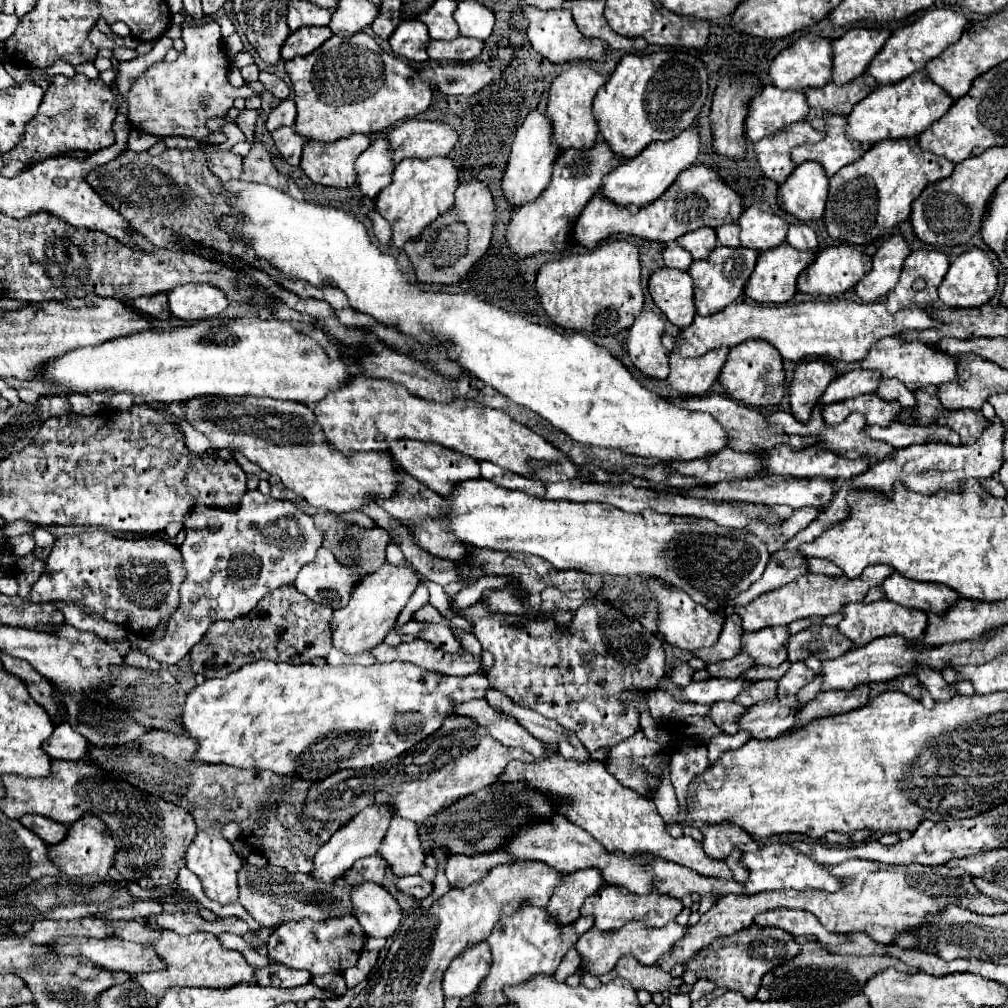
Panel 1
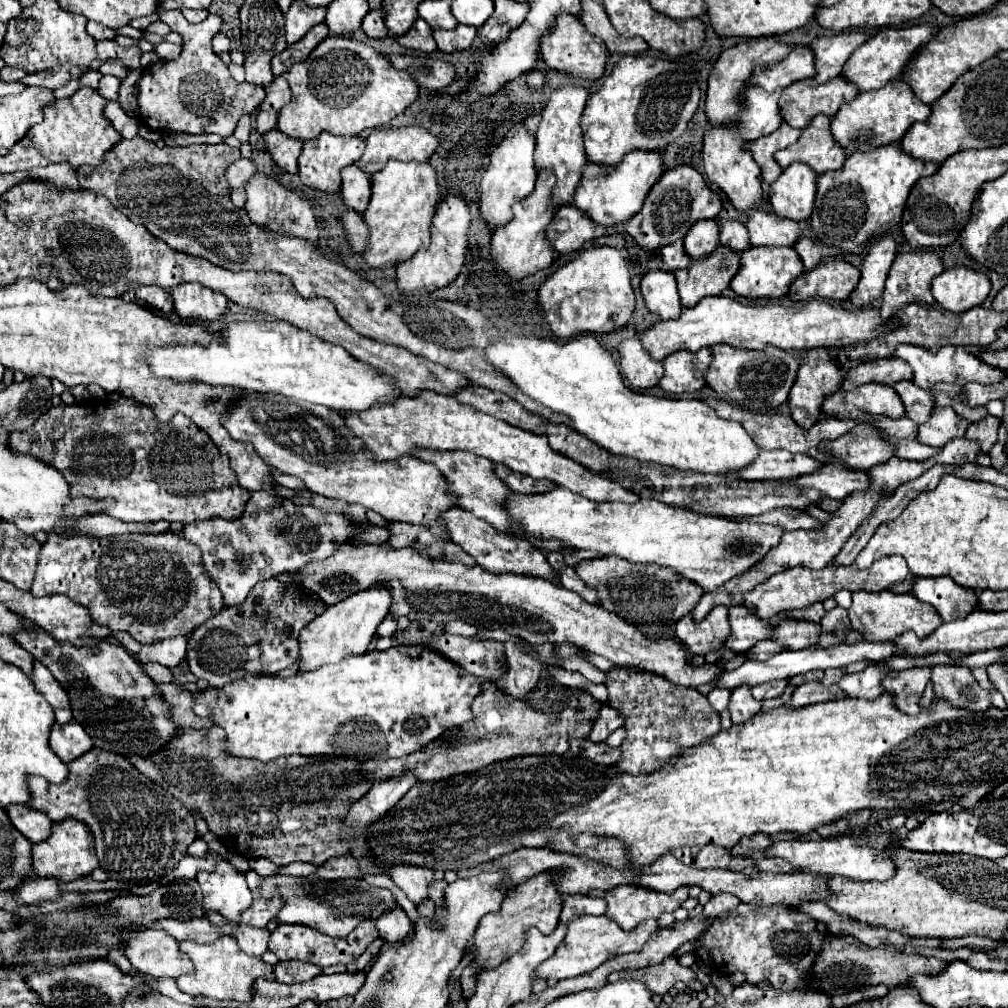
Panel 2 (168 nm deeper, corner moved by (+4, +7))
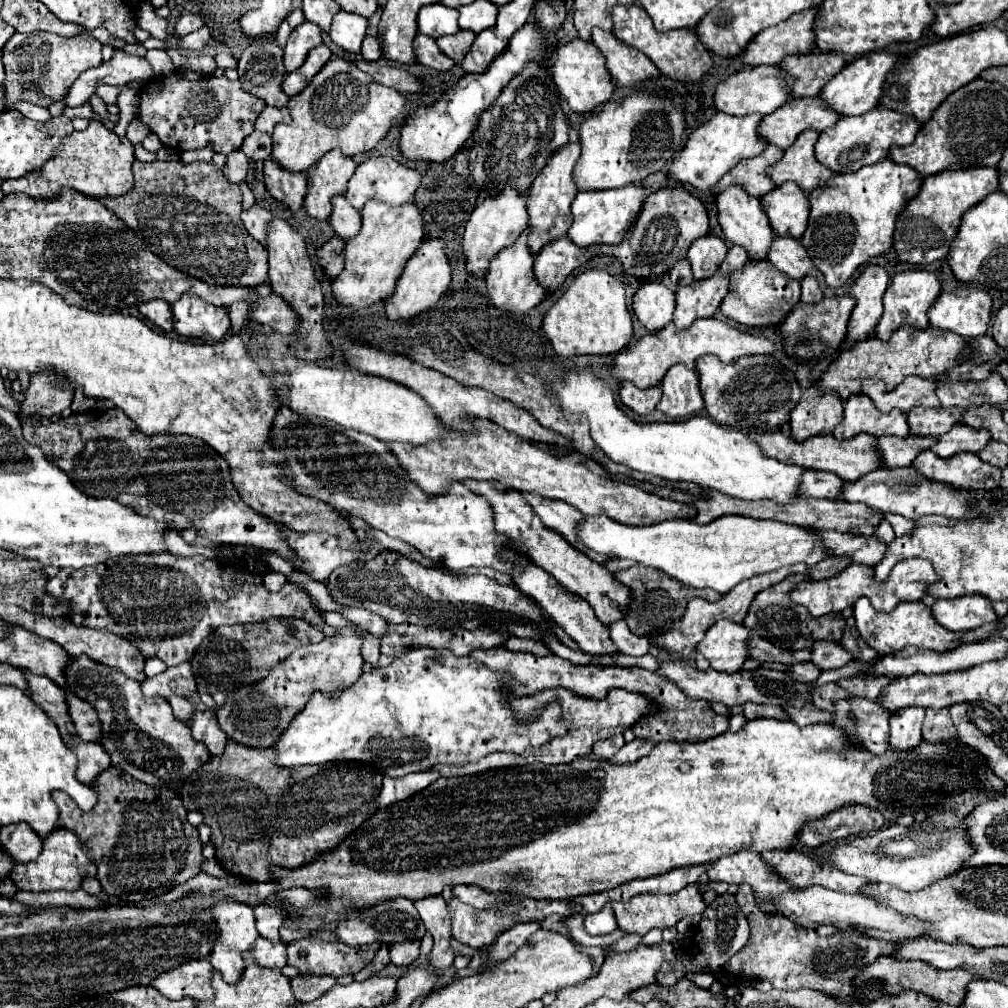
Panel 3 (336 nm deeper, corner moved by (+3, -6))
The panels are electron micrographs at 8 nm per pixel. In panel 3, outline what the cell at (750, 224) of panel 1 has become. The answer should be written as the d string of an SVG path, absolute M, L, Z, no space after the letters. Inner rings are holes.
M775 236L767 260L789 278L801 280L803 276L811 274L815 270L811 258L807 256L807 250L803 244L791 236Z

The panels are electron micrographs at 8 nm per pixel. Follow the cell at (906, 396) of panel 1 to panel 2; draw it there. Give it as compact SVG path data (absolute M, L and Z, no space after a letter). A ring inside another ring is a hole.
M900 381L894 385L896 393L900 395L900 399L904 401L906 413L910 415L910 419L914 423L926 423L934 411L934 397L930 391L926 389L918 389L914 383L910 381Z

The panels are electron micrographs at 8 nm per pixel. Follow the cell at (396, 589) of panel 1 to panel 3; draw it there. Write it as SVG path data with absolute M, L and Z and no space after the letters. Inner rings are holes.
M343 626L335 632L335 636L327 636L317 644L297 648L289 658L275 664L269 676L261 682L231 690L227 694L225 706L217 710L219 726L223 726L225 734L235 742L255 748L269 748L271 742L275 742L275 738L279 736L279 730L283 730L283 726L291 722L291 714L303 710L307 698L315 690L339 692L343 686L349 686L361 676L363 640L363 634L357 634L357 630Z

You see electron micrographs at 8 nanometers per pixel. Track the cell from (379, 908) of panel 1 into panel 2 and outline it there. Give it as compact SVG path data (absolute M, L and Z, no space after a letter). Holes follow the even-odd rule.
M400 909L378 917L374 923L376 923L378 931L380 931L380 937L384 941L388 941L388 943L400 943L400 941L408 939L410 933L414 931L414 923Z

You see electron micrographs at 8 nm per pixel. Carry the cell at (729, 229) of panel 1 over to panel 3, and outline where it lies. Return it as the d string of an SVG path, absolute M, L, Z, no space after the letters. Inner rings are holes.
M731 246L731 248L727 250L725 260L721 262L721 270L727 272L727 274L731 274L733 270L741 268L747 260L749 260L749 254L747 254L747 250L745 250L743 246Z

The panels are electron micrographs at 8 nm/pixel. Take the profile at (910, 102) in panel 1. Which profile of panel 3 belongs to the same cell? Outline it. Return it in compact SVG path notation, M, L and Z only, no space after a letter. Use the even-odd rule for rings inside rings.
M877 106L861 116L843 116L835 126L823 130L815 144L815 156L833 172L855 172L865 164L877 164L885 160L891 146L909 146L915 140L919 128L921 124L913 116Z

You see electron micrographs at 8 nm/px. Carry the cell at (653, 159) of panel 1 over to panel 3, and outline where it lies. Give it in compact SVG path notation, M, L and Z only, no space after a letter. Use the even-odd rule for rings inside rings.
M637 184L623 186L619 190L581 190L577 192L571 212L573 212L573 224L567 232L567 236L577 246L591 246L591 244L619 244L625 234L631 230L633 222L639 216L639 210L645 202L645 188Z

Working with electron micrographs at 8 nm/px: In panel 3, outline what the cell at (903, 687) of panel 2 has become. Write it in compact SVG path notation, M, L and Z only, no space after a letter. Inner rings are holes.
M907 708L893 714L889 720L891 726L891 746L895 750L909 750L921 742L921 724L923 724L923 708Z

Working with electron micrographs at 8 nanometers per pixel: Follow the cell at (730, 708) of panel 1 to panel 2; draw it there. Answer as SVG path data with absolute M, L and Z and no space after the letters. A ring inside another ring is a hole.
M742 685L732 691L728 709L732 713L732 723L744 723L746 719L750 719L752 715L756 715L762 709L762 703L752 697L748 685Z

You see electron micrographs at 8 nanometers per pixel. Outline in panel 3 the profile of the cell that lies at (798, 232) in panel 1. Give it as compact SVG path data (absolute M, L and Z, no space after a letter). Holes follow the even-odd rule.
M805 276L801 280L801 300L803 302L817 302L823 298L823 292L819 288L819 280L815 276Z

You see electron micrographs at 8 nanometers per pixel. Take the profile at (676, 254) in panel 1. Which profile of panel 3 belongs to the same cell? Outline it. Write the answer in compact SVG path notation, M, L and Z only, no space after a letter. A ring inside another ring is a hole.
M679 260L673 264L673 268L669 270L669 278L673 284L677 286L687 286L693 282L693 272L691 272L691 266L687 260Z

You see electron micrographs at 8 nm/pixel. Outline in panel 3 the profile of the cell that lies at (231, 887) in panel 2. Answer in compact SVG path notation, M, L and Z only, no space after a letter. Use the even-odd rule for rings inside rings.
M219 898L211 908L211 916L217 928L217 938L211 950L211 966L215 970L219 970L223 974L223 978L227 978L227 982L235 982L235 978L239 978L239 974L243 972L243 958L241 952L249 950L249 946L253 946L255 938L259 936L259 932L255 930L255 916L253 916L253 906L245 904L245 902L235 902L229 898Z

